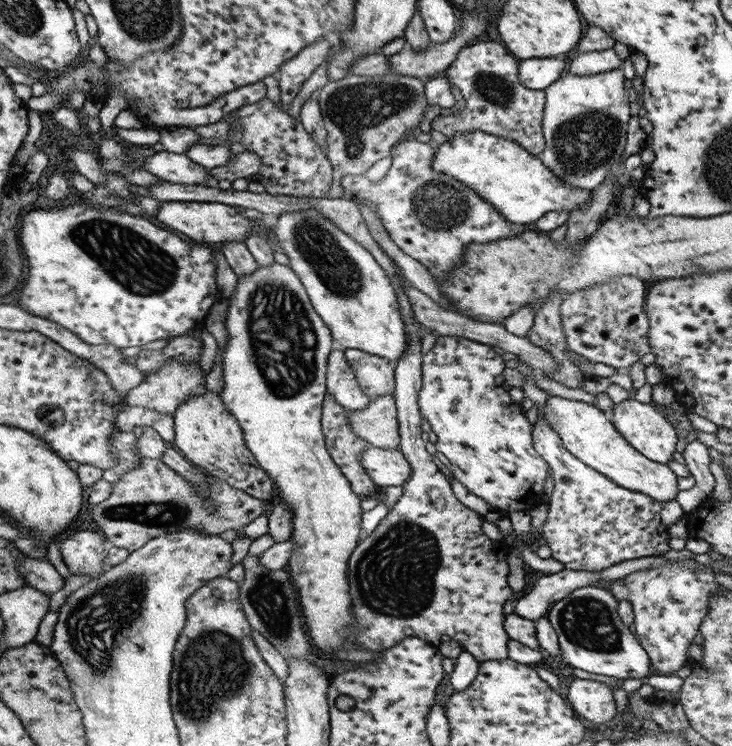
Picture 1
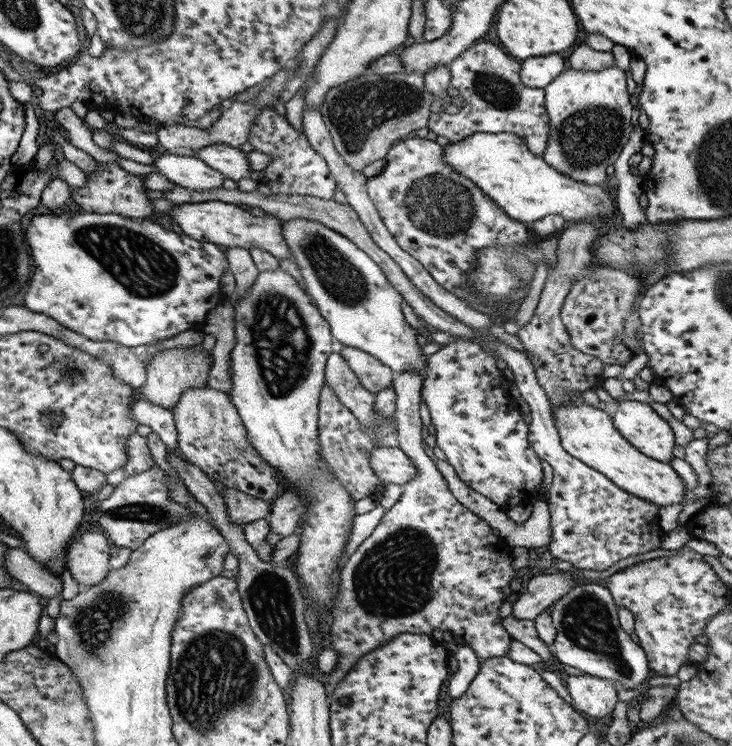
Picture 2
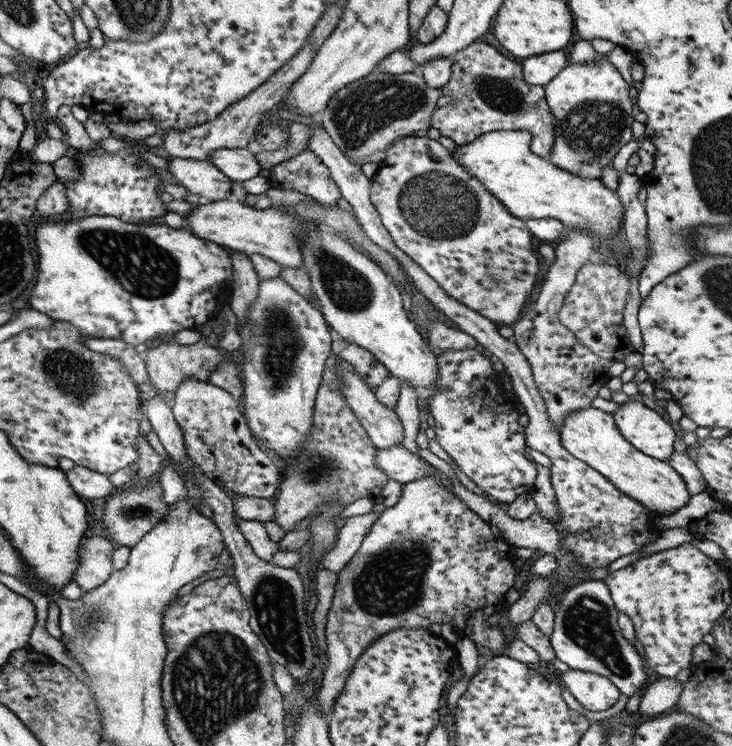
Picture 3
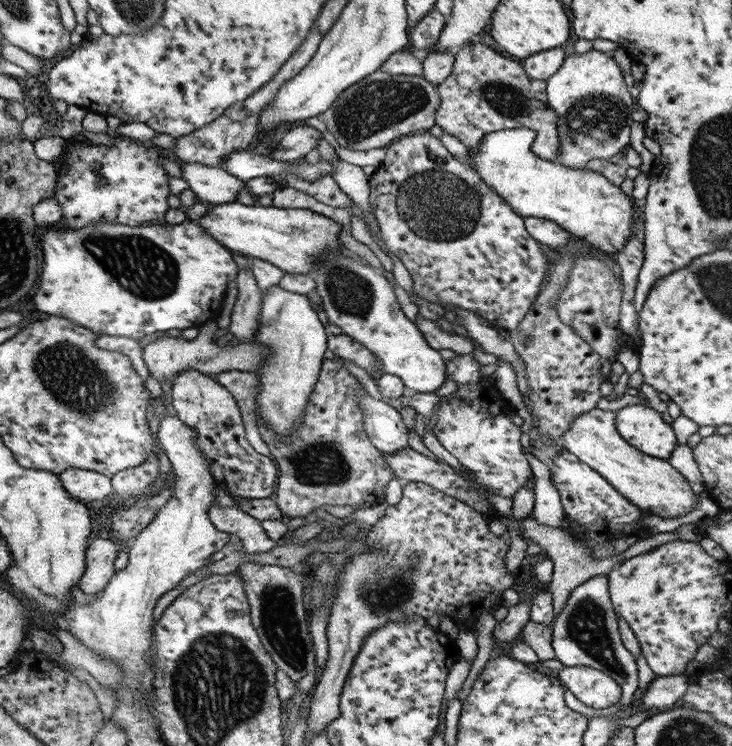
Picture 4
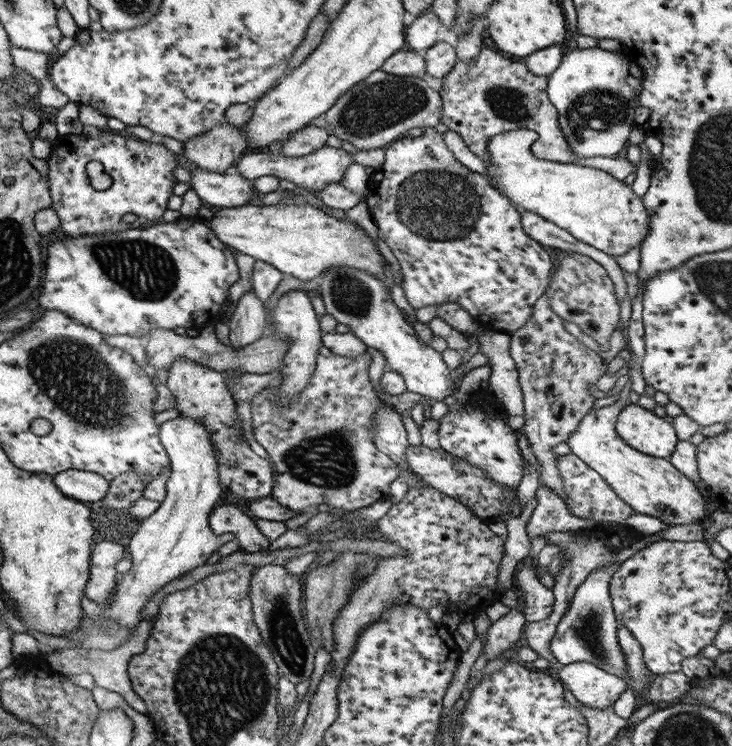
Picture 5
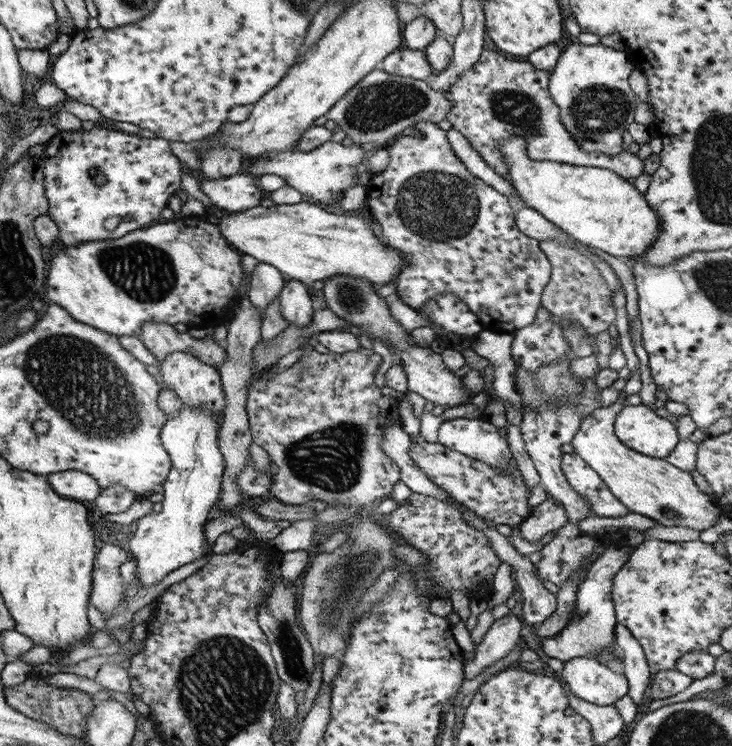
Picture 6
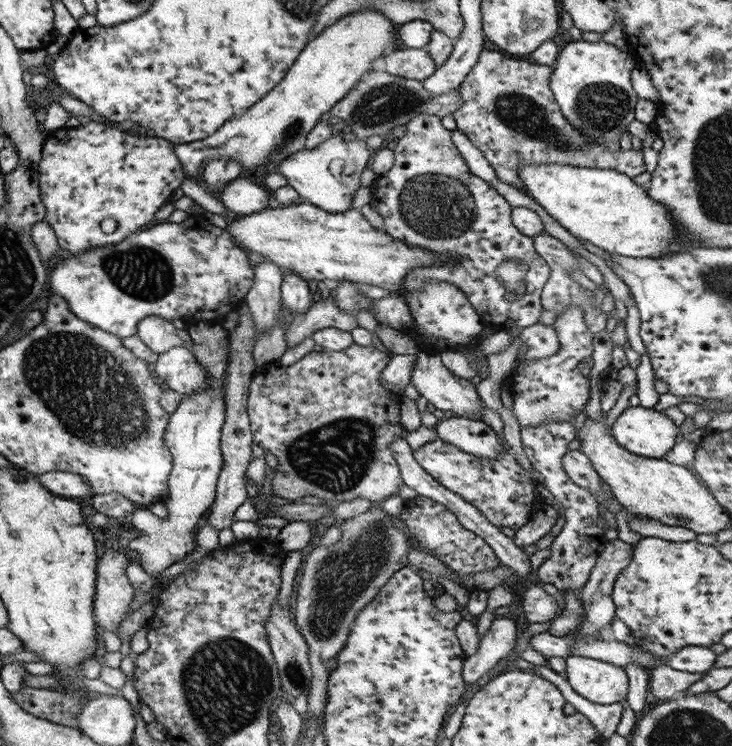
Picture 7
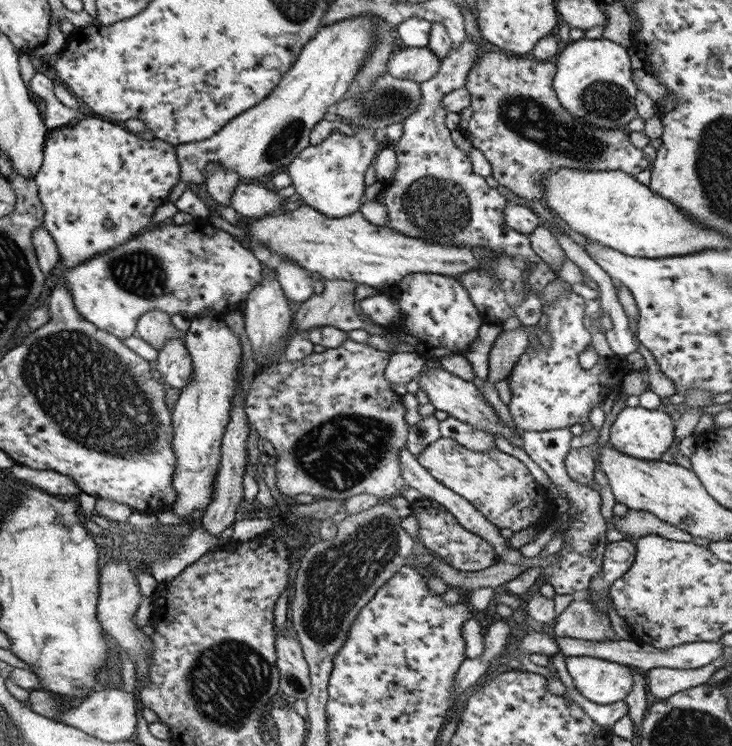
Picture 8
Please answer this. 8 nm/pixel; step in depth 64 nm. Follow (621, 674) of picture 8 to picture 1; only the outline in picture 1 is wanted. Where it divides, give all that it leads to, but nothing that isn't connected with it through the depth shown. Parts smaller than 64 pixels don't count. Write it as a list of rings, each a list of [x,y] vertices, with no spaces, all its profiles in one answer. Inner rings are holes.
[[[574,678],[567,688],[566,700],[569,701],[571,710],[585,721],[587,726],[593,727],[598,724],[607,724],[611,720],[615,720],[615,703],[611,689],[595,680]]]

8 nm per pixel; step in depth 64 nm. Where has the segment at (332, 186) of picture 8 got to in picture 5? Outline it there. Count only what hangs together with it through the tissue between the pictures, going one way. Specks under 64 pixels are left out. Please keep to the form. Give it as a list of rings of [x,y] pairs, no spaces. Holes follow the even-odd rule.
[[[323,146],[299,157],[285,157],[283,154],[275,152],[244,152],[237,160],[235,166],[227,172],[240,174],[247,180],[253,180],[261,176],[274,176],[279,179],[285,179],[299,187],[309,190],[309,192],[320,191],[327,183],[339,183],[345,168],[353,164],[350,152],[343,149]]]

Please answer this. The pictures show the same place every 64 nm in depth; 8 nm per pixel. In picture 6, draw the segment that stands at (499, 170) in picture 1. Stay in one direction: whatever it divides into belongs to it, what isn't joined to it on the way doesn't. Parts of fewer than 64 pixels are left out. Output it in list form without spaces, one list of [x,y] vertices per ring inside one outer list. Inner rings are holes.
[[[508,136],[503,139],[502,143],[498,144],[498,151],[505,159],[509,184],[525,207],[536,210],[545,220],[552,222],[564,233],[584,245],[615,257],[639,257],[658,235],[658,216],[627,178],[617,176],[603,168],[529,160],[526,153],[526,140],[522,136]]]

